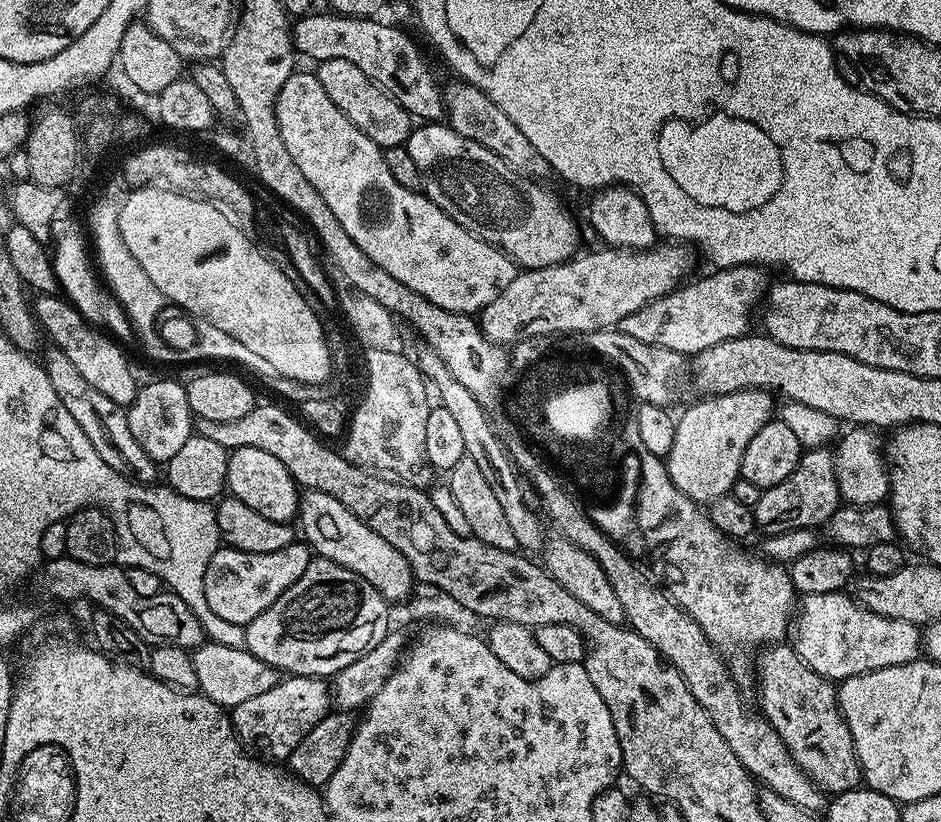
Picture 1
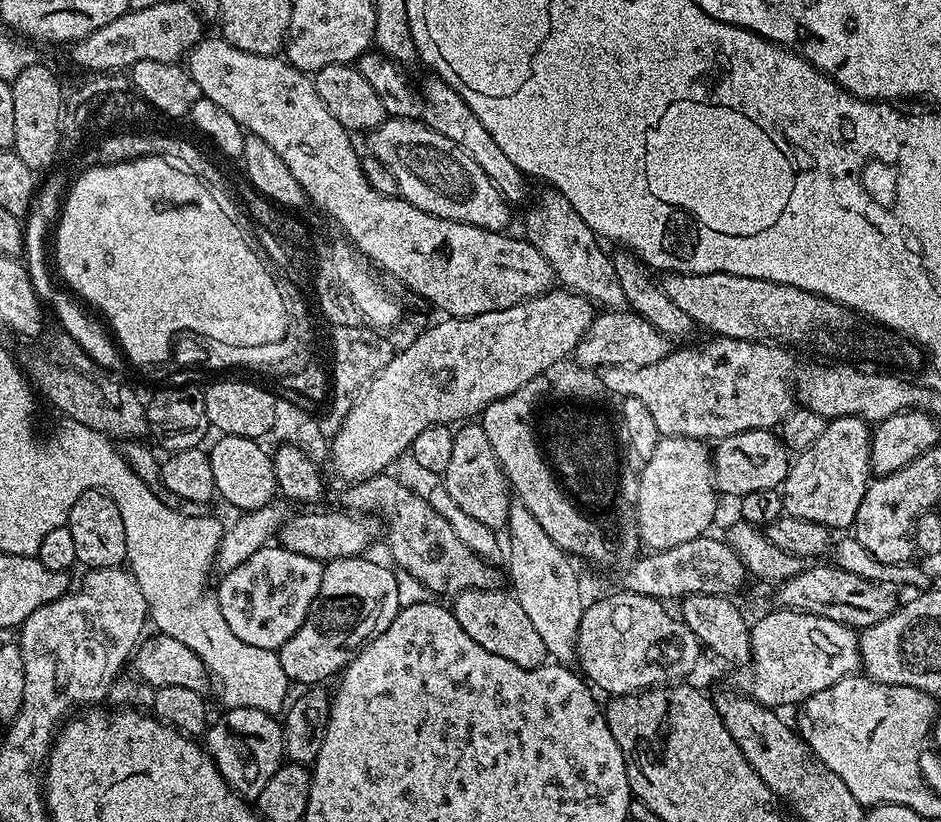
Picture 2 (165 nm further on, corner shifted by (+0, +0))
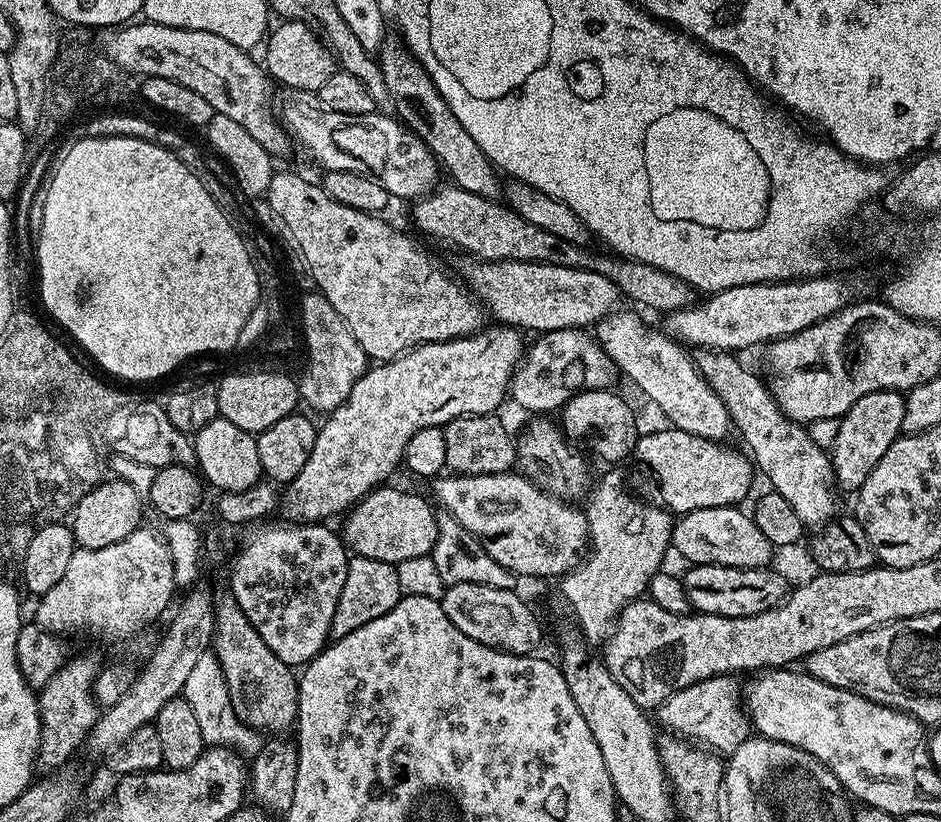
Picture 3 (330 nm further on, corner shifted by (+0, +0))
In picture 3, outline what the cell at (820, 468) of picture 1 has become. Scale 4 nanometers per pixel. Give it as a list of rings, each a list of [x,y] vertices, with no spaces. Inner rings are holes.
[[[871,392],[858,398],[858,402],[854,402],[854,406],[850,406],[850,410],[839,417],[840,426],[830,455],[832,472],[836,476],[835,487],[841,493],[852,494],[859,490],[870,470],[878,466],[882,454],[886,454],[886,450],[890,450],[892,443],[901,436],[904,397],[903,392]]]

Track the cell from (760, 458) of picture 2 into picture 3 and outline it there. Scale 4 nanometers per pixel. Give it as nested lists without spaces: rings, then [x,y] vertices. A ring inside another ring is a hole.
[[[663,426],[657,432],[648,432],[639,437],[636,441],[636,451],[634,453],[635,459],[640,459],[642,463],[648,467],[648,472],[650,475],[656,479],[656,486],[660,490],[660,500],[659,503],[663,507],[667,508],[669,512],[673,514],[683,514],[685,512],[693,512],[694,510],[706,510],[707,508],[731,508],[733,506],[739,505],[741,502],[739,500],[744,500],[748,496],[748,491],[752,488],[752,472],[754,476],[754,464],[751,459],[743,451],[731,452],[727,448],[727,443],[717,442],[715,440],[707,440],[706,438],[698,438],[694,434],[686,434],[686,430],[678,430],[677,428],[671,426]]]

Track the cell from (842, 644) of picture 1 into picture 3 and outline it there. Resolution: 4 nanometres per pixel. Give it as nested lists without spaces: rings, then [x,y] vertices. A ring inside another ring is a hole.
[[[735,675],[715,676],[702,682],[694,682],[661,702],[654,716],[671,735],[689,741],[717,754],[730,754],[750,739],[750,721],[742,707],[742,684]]]

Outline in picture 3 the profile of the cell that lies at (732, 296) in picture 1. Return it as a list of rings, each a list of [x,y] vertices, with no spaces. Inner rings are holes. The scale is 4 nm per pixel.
[[[567,328],[566,330],[554,330],[542,332],[535,337],[536,340],[527,345],[526,351],[520,361],[520,365],[512,374],[510,385],[510,400],[513,400],[520,408],[525,408],[532,414],[552,414],[564,407],[572,395],[588,390],[605,390],[613,387],[618,369],[614,361],[606,354],[601,344],[596,342],[595,335],[583,328]]]

